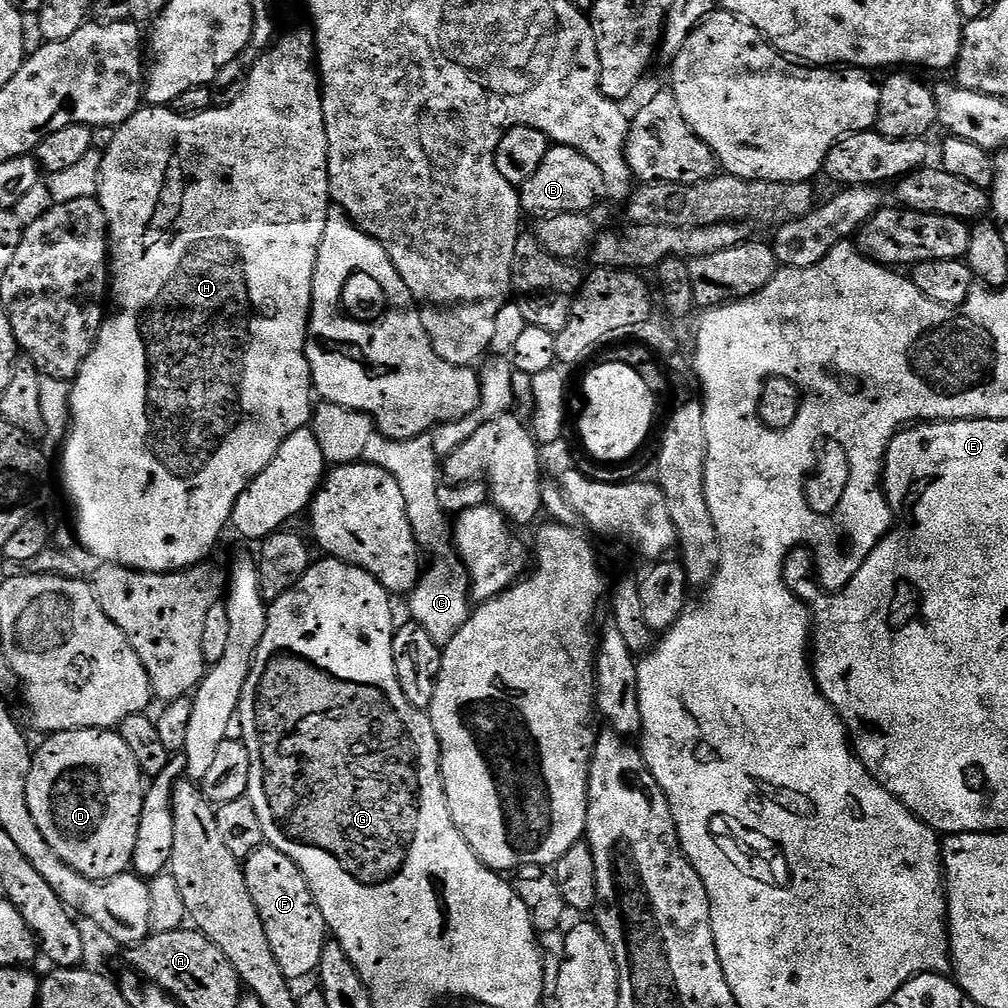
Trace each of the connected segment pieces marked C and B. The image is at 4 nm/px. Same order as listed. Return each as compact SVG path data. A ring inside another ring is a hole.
M376 432L367 441L362 460L365 464L376 465L380 469L386 470L398 482L402 490L402 496L406 499L406 514L410 520L411 529L414 530L416 543L425 551L430 550L432 552L432 565L429 568L427 565L423 569L420 581L416 584L415 590L407 597L407 600L408 608L412 611L411 619L414 623L422 626L422 630L426 630L426 634L430 634L430 638L434 638L436 644L443 646L450 643L454 634L458 634L458 630L462 630L462 626L469 618L470 581L468 570L465 568L455 547L451 523L438 500L438 490L441 487L440 456L436 454L436 444L433 436L434 434L429 432L410 440L389 440L383 434Z
M552 144L542 166L530 178L530 182L519 185L520 211L525 217L543 218L554 214L574 214L593 211L592 207L605 199L602 170L578 150L565 144Z

